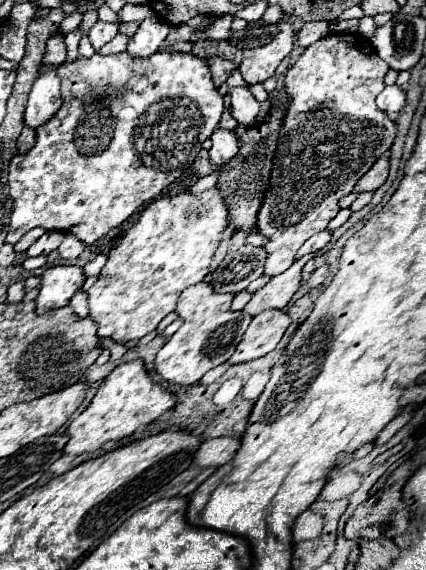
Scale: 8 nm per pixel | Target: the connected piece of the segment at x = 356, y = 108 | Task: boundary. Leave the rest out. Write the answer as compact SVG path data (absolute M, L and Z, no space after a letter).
M359 34L325 36L307 46L305 52L287 70L287 112L279 130L279 144L273 158L269 190L257 214L257 232L267 238L267 276L277 276L295 262L295 254L303 246L303 242L327 228L327 224L339 212L339 200L351 194L359 178L393 146L397 126L375 104L377 94L385 88L383 78L387 70L387 62L383 62L375 54L373 46Z

